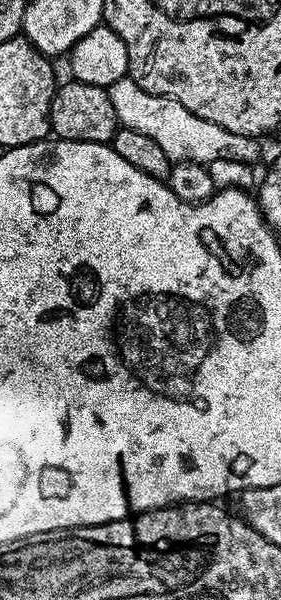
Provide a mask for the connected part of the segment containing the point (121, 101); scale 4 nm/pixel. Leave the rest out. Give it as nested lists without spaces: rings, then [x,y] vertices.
[[[131,79],[115,82],[109,85],[108,90],[118,121],[139,130],[139,134],[147,134],[147,138],[155,138],[171,162],[208,166],[216,159],[231,159],[248,165],[257,156],[258,141],[254,137],[223,130],[223,126],[215,126],[215,122],[207,122],[191,114],[191,110],[177,100],[147,94]]]

